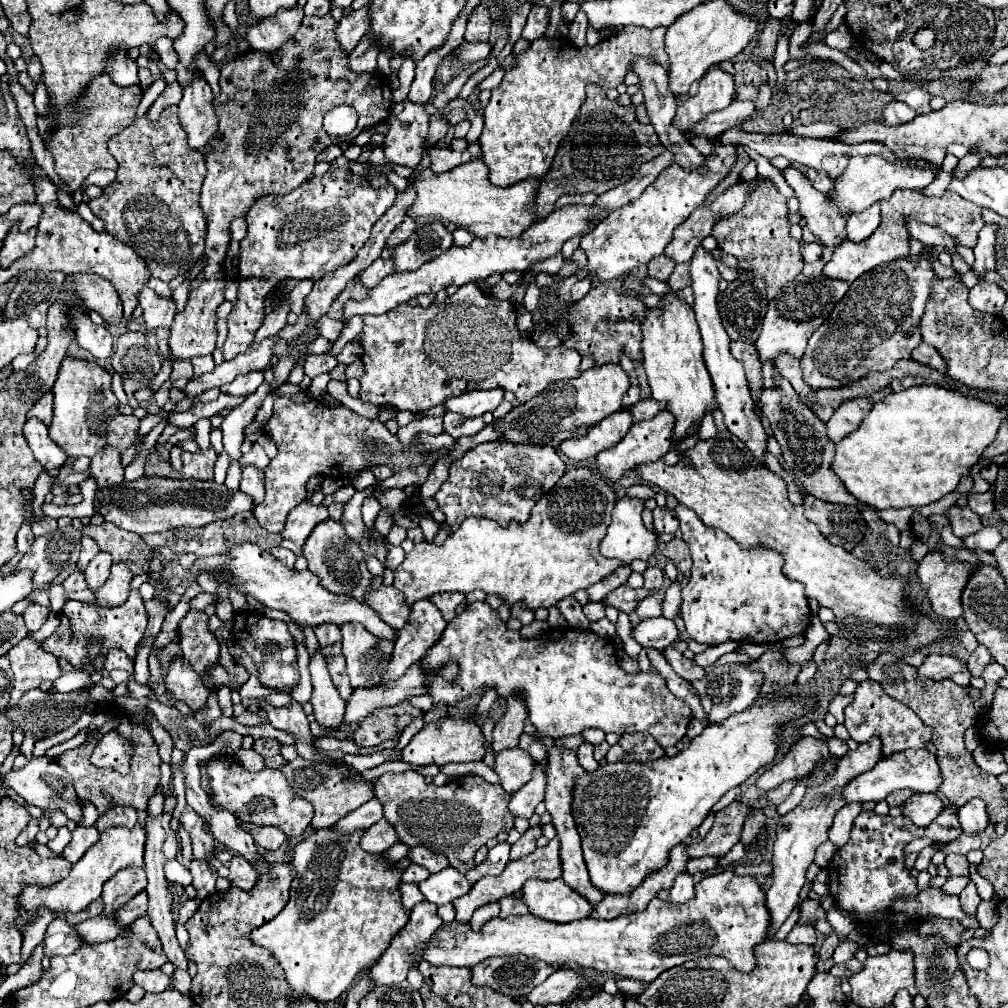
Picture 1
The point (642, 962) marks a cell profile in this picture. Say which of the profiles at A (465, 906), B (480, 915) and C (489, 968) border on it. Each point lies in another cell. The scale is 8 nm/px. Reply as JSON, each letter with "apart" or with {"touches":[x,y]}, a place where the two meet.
{"A":{"touches":[541,879]},"B":{"touches":[482,925]},"C":{"touches":[515,955]}}

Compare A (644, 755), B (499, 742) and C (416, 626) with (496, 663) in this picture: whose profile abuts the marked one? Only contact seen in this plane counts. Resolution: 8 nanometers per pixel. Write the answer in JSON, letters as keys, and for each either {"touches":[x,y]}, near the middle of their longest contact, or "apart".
{"A":{"touches":[646,732]},"B":{"touches":[522,702]},"C":{"touches":[436,643]}}

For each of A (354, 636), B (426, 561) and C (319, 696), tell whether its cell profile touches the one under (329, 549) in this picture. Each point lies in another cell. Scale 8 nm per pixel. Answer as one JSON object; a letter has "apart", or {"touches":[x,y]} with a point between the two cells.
{"A":"apart","B":"apart","C":"apart"}

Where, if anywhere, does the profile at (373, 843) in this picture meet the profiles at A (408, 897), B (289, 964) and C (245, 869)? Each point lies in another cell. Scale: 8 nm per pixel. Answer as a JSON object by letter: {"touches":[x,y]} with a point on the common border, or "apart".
{"A":"apart","B":{"touches":[365,848]},"C":"apart"}

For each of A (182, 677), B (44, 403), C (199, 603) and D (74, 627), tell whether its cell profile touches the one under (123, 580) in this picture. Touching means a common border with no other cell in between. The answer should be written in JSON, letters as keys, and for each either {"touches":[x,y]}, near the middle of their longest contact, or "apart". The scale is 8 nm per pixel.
{"A":"apart","B":"apart","C":"apart","D":{"touches":[113,606]}}

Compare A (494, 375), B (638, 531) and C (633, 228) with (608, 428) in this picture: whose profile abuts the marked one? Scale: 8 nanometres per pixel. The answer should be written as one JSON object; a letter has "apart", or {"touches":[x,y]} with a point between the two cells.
{"A":"apart","B":"apart","C":"apart"}

